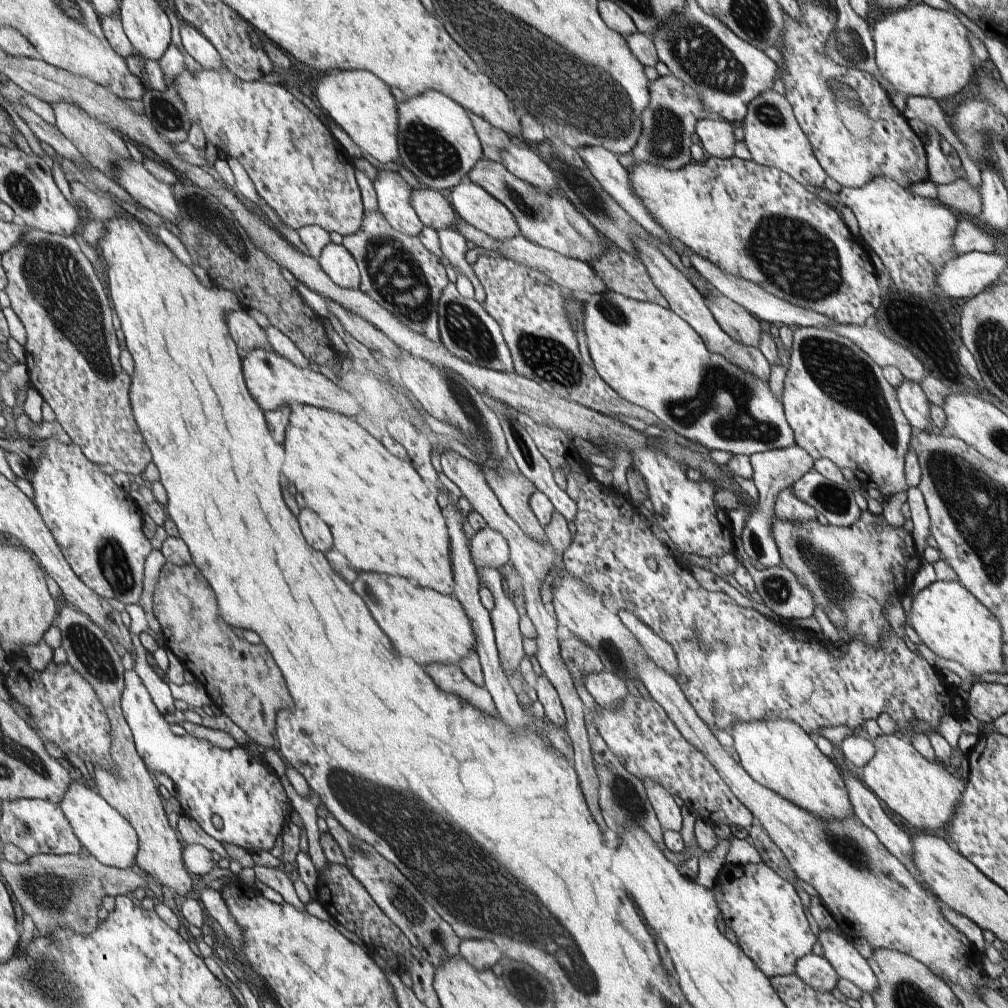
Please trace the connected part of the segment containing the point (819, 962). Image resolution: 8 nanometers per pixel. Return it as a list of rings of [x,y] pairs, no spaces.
[[[814,953],[799,958],[795,964],[794,974],[814,990],[830,993],[837,988],[839,976],[826,957]]]

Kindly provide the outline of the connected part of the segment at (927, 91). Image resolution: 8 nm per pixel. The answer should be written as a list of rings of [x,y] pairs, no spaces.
[[[920,3],[892,13],[876,14],[870,26],[879,73],[906,98],[910,95],[950,98],[975,82],[979,66],[969,41],[969,30],[954,13]]]

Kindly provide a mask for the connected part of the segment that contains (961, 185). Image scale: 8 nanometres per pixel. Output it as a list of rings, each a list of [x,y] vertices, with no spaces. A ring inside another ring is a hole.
[[[958,178],[949,185],[938,186],[938,200],[958,215],[977,217],[982,212],[983,200],[979,188],[971,186],[966,179]]]

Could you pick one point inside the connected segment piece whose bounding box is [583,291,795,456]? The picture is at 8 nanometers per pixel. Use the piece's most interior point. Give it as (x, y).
(651, 356)

